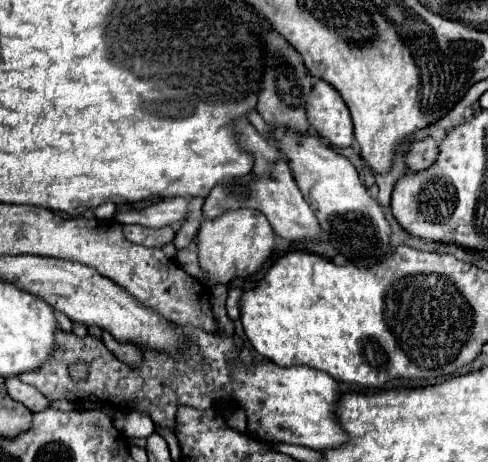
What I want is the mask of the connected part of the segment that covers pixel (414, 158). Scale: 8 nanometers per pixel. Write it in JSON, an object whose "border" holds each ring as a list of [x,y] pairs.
{"border":[[[426,138],[422,142],[410,144],[406,164],[412,172],[422,172],[422,170],[430,168],[430,164],[434,164],[436,158],[438,158],[438,144],[434,138]]]}

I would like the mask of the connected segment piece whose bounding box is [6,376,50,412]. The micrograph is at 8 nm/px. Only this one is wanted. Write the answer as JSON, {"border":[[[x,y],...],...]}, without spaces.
{"border":[[[16,376],[6,378],[6,390],[8,390],[12,400],[22,402],[32,412],[40,412],[40,410],[50,406],[50,402],[34,386],[28,386],[28,384],[20,382],[20,378],[16,378]]]}

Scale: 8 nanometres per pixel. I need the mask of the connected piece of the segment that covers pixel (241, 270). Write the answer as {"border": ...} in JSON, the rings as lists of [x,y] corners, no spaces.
{"border":[[[242,208],[230,210],[214,220],[204,220],[198,230],[200,264],[208,272],[214,284],[228,284],[234,278],[246,278],[256,274],[264,262],[274,254],[274,232],[262,212]]]}

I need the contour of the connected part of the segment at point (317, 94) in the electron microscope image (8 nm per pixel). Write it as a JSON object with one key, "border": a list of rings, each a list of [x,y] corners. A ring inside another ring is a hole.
{"border":[[[318,80],[306,104],[310,126],[320,138],[336,148],[350,148],[354,142],[352,118],[342,96],[326,82]]]}

